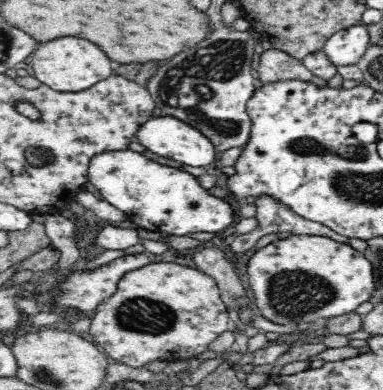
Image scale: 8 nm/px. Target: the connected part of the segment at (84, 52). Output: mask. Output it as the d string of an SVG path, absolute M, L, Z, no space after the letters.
M59 37L49 43L41 43L31 53L31 61L28 63L33 69L33 75L42 84L48 85L58 92L80 92L89 89L97 81L111 75L111 61L105 57L105 53L95 47L89 41L83 41L79 37Z

